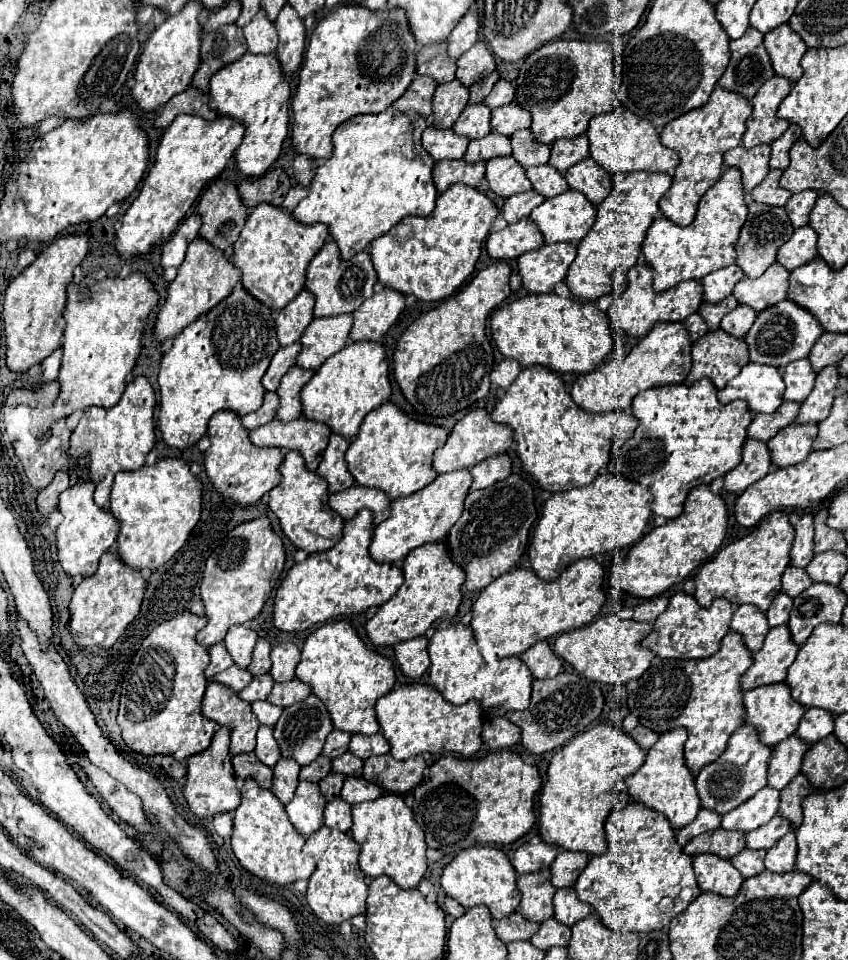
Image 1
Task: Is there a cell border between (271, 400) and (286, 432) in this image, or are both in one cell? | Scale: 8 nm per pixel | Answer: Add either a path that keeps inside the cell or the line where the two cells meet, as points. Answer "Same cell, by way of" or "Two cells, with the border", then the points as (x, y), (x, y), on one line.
Two cells, with the border (249, 432), (253, 431), (253, 429), (258, 429), (259, 427), (261, 427), (261, 425), (269, 424), (275, 418)

